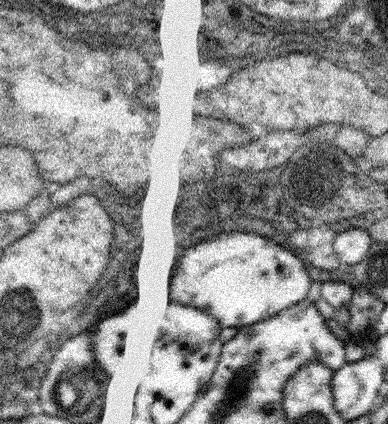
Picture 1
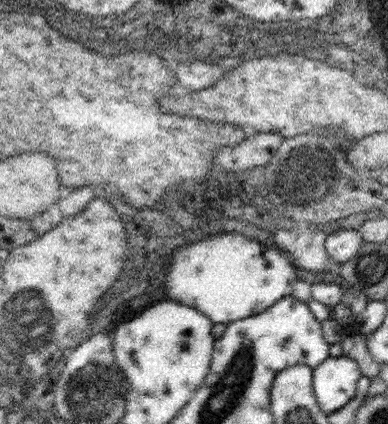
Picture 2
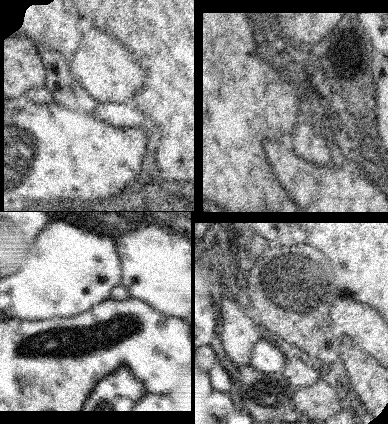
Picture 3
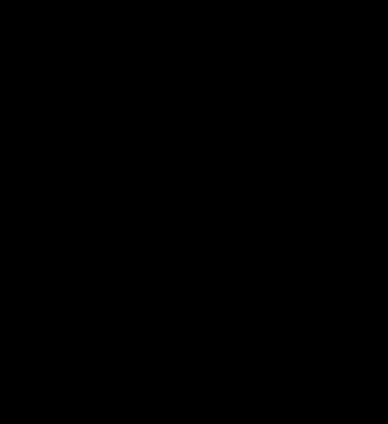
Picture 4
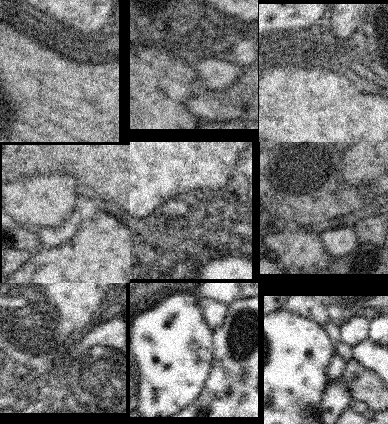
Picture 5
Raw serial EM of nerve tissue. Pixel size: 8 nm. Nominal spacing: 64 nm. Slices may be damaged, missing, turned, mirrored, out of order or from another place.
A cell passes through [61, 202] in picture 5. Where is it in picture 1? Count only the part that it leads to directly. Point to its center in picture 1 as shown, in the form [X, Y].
[2, 179]

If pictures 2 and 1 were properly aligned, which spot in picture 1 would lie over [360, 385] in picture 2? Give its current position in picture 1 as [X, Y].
[380, 390]

